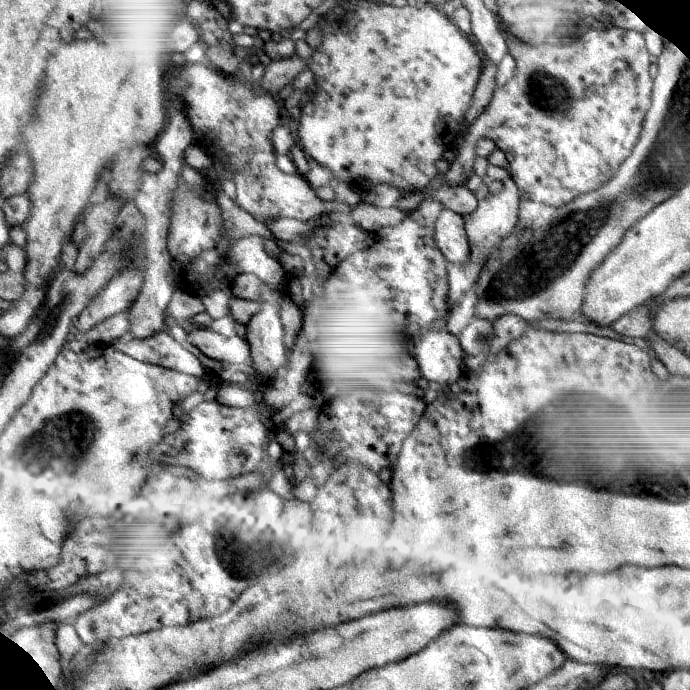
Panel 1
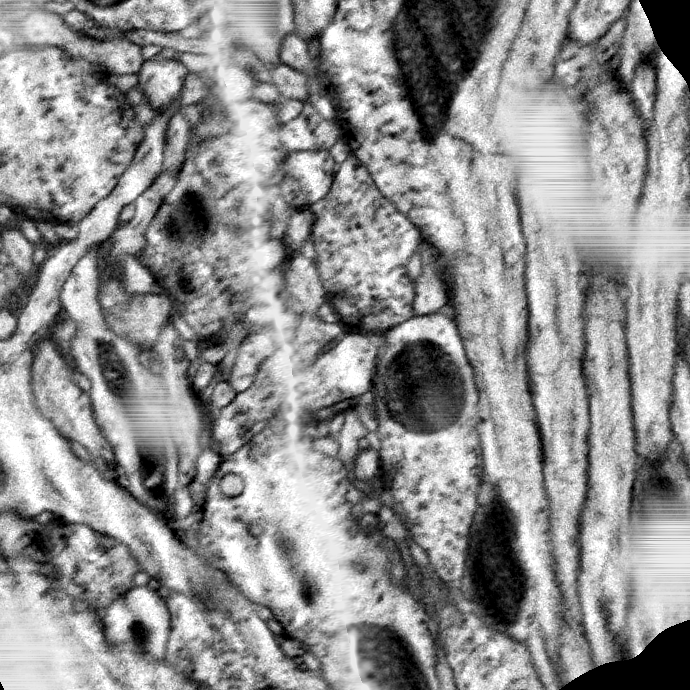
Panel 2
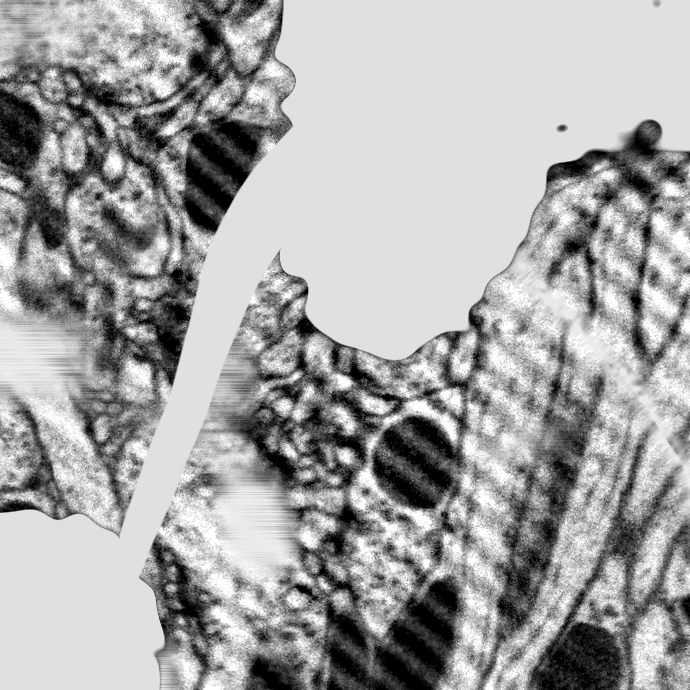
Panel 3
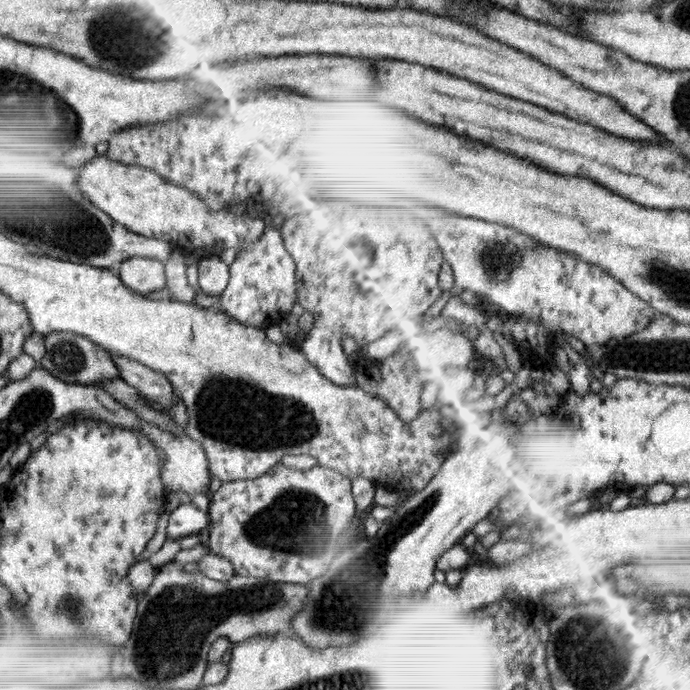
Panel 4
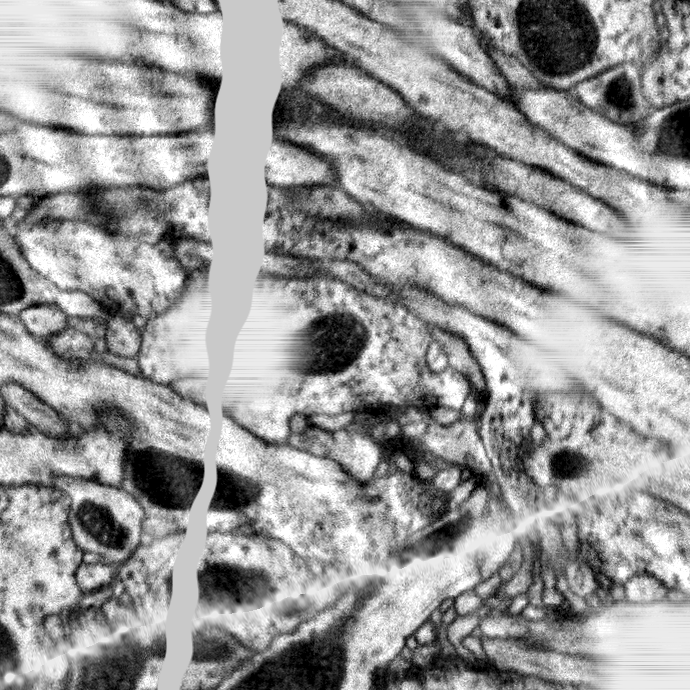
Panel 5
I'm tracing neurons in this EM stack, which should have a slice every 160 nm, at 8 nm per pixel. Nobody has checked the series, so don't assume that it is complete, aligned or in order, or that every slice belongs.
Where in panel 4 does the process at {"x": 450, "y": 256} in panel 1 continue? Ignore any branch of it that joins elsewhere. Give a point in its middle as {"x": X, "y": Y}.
{"x": 145, "y": 277}

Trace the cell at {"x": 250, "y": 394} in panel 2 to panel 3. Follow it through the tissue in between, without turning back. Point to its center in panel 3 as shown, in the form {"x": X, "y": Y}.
{"x": 283, "y": 358}

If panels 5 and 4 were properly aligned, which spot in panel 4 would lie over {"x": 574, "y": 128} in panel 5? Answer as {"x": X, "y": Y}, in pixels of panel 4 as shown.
{"x": 577, "y": 26}

